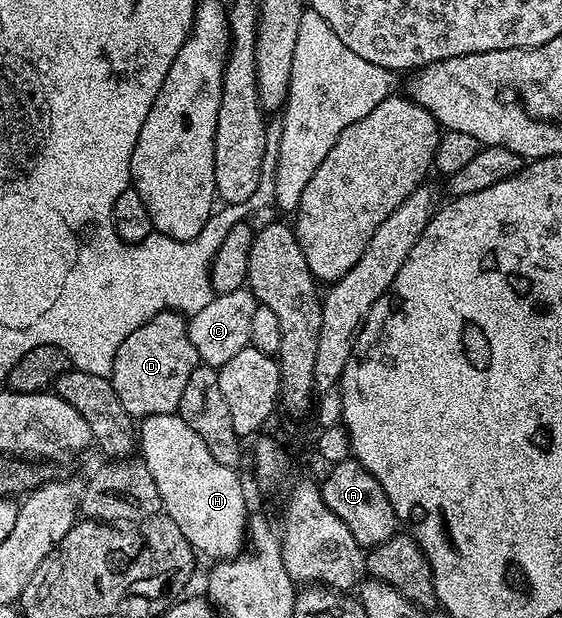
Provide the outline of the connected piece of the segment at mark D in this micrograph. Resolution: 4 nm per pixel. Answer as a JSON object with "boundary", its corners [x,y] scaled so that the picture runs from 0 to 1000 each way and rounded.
{"boundary":[[[281,506],[265,516],[215,561],[208,561],[208,581],[201,581],[201,600],[198,602],[198,625],[201,633],[215,646],[215,659],[230,665],[235,678],[253,678],[270,675],[272,672],[294,672],[295,668],[311,668],[322,652],[322,639],[329,633],[329,620],[336,620],[336,607],[343,607],[347,595],[358,589],[351,574],[351,561],[336,549],[333,534],[335,515],[322,506]]]}

